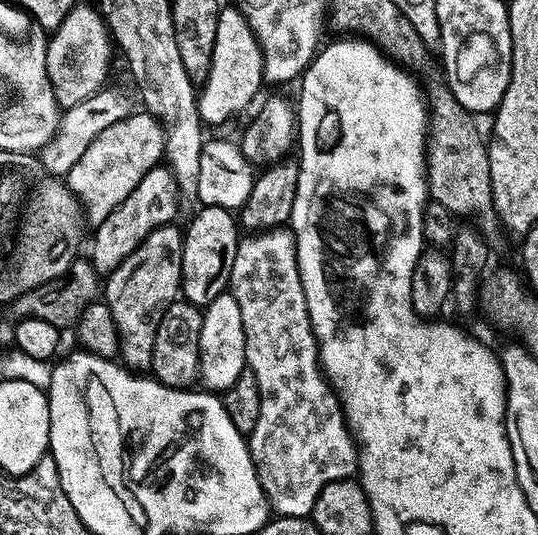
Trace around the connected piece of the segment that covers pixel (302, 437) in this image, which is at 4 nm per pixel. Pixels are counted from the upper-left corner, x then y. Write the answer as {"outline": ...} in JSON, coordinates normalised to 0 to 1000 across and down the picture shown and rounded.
{"outline":[[[502,430],[483,437],[470,437],[450,447],[441,460],[437,490],[429,497],[424,544],[433,548],[437,564],[444,564],[444,587],[452,587],[452,624],[455,626],[455,677],[459,686],[474,699],[474,714],[481,714],[481,789],[474,789],[474,804],[461,815],[459,828],[463,847],[478,873],[481,901],[493,918],[493,929],[500,933],[500,948],[515,964],[563,964],[572,966],[586,946],[586,931],[593,931],[593,916],[625,897],[651,895],[667,875],[667,837],[660,828],[660,817],[651,806],[649,791],[641,785],[641,768],[634,763],[634,751],[626,744],[610,710],[600,701],[600,690],[593,679],[589,662],[589,634],[578,609],[578,594],[571,579],[571,564],[563,550],[563,527],[556,512],[556,490],[552,488],[552,447],[537,430]]]}

